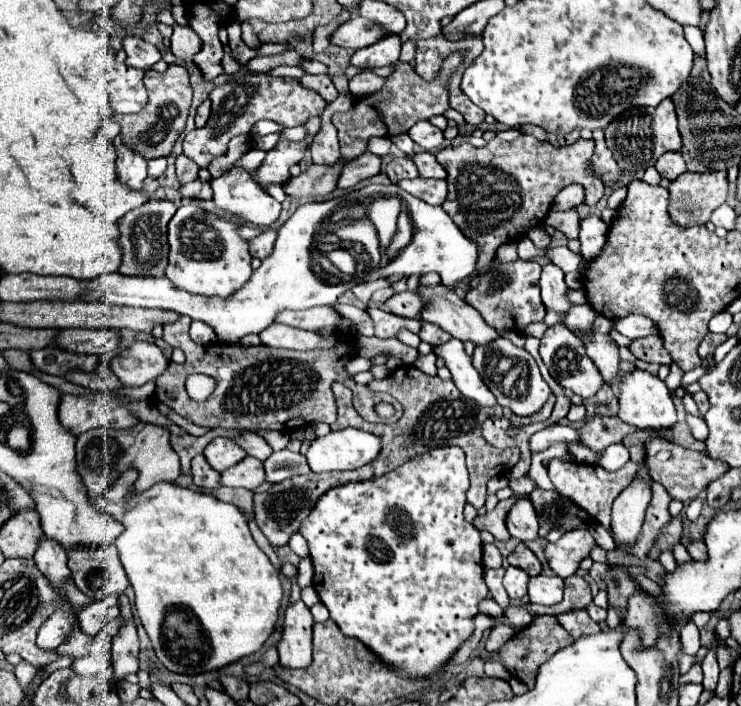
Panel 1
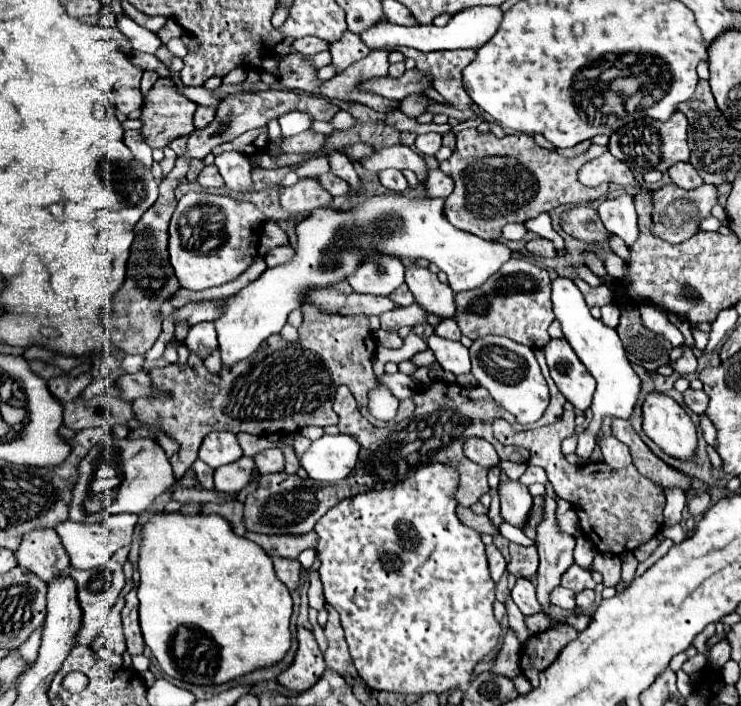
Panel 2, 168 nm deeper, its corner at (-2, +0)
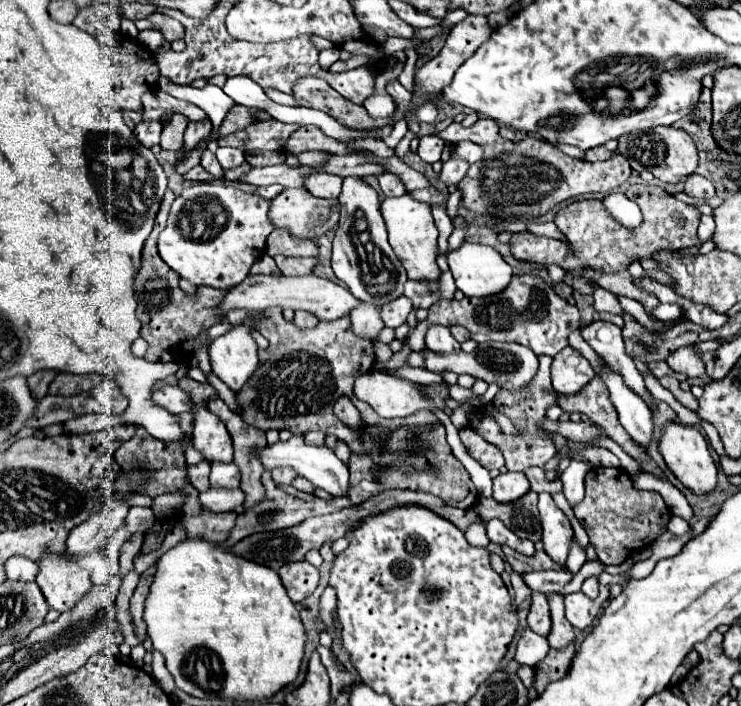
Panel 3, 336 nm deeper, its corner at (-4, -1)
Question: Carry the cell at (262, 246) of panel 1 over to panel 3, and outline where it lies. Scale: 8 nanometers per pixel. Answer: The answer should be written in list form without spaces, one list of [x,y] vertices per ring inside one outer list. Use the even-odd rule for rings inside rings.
[[[278,255],[274,259],[276,259],[276,265],[282,271],[282,275],[306,275],[306,273],[312,273],[312,267],[316,265],[316,257]]]

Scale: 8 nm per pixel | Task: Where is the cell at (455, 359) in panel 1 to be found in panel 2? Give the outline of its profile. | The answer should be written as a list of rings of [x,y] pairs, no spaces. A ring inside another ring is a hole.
[[[436,334],[428,338],[428,348],[434,352],[438,364],[452,374],[466,374],[470,372],[470,356],[468,348],[464,348],[460,342],[454,340],[444,340]]]

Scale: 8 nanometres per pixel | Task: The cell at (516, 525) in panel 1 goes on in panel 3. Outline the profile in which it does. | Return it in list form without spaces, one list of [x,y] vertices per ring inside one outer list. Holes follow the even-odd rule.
[[[500,473],[494,479],[494,499],[500,503],[512,503],[530,491],[530,483],[524,473]]]

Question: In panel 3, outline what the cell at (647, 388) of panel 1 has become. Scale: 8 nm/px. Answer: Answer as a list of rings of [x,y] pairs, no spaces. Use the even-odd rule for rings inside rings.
[[[668,421],[662,429],[658,451],[664,457],[668,469],[694,493],[708,493],[716,487],[716,465],[708,451],[708,443],[698,429],[676,423],[676,421]]]

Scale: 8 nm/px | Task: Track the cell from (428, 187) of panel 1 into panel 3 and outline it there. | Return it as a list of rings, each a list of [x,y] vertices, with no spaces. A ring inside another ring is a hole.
[[[450,157],[448,161],[444,161],[444,167],[442,167],[438,179],[440,179],[444,185],[458,185],[460,179],[466,175],[466,171],[468,171],[468,163],[466,163],[466,161],[462,161],[462,159],[452,159],[452,157]]]

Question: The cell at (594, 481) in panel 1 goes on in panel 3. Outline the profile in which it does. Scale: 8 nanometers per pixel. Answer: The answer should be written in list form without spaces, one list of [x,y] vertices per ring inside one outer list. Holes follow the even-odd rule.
[[[594,467],[586,475],[586,497],[574,505],[574,515],[586,529],[596,555],[606,565],[620,565],[632,551],[644,549],[654,543],[670,521],[670,511],[656,491],[640,491],[632,485],[624,469]]]

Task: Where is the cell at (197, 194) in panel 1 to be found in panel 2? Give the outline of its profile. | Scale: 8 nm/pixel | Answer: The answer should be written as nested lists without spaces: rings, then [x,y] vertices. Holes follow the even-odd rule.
[[[212,164],[212,166],[204,166],[204,170],[198,176],[198,184],[206,190],[220,190],[224,186],[224,180],[220,178],[220,172]]]

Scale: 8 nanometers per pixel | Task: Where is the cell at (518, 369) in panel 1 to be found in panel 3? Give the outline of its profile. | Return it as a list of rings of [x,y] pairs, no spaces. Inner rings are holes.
[[[488,341],[488,343],[480,343],[476,347],[476,351],[472,353],[454,353],[454,355],[434,355],[432,351],[426,349],[426,369],[430,369],[432,373],[442,373],[442,371],[454,371],[456,375],[460,373],[468,373],[472,377],[484,379],[486,383],[494,383],[500,389],[508,389],[508,391],[524,391],[530,381],[536,377],[538,371],[538,357],[528,349],[522,347],[518,343],[498,343],[498,341]]]

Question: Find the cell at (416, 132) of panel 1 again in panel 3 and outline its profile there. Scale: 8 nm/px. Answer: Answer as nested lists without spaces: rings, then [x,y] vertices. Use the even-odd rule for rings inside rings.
[[[424,135],[424,137],[420,137],[418,155],[420,155],[422,161],[426,161],[426,163],[440,161],[442,149],[444,149],[444,141],[440,137],[436,137],[436,135]]]

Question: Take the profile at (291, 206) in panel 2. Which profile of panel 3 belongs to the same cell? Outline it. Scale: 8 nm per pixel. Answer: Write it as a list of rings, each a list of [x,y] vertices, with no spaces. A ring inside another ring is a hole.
[[[304,187],[284,189],[270,201],[270,221],[274,227],[286,227],[300,239],[324,235],[338,223],[340,203],[336,199],[318,199]]]

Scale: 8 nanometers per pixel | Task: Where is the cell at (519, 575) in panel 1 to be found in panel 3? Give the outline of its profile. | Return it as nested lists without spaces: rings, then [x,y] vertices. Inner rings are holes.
[[[532,591],[532,603],[528,613],[528,627],[538,635],[548,635],[550,631],[550,611],[546,603],[546,595],[540,591]]]

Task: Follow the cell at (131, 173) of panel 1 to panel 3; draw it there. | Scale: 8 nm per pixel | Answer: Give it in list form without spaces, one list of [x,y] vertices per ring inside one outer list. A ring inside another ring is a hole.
[[[152,121],[152,123],[138,123],[134,129],[134,137],[144,145],[144,147],[154,147],[160,143],[160,131],[162,131],[162,123],[160,121]]]

